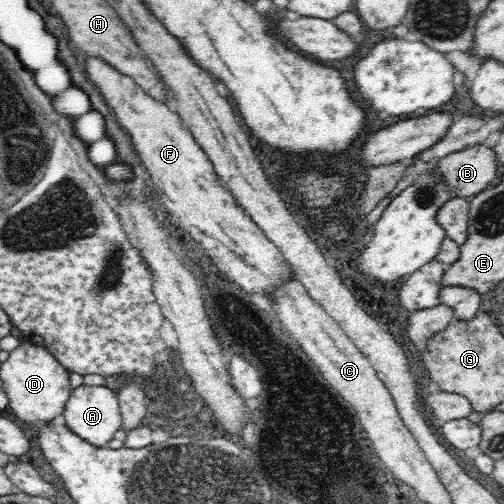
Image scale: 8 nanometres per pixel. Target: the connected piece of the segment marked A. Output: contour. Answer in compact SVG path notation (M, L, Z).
M80 385L72 389L63 410L65 425L85 442L97 448L107 447L113 440L116 431L121 427L121 410L116 394L106 385Z

